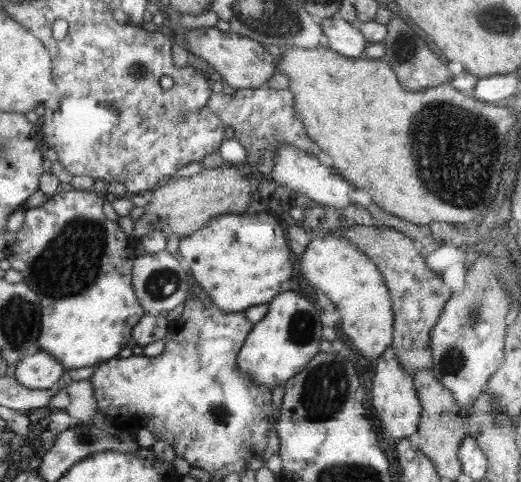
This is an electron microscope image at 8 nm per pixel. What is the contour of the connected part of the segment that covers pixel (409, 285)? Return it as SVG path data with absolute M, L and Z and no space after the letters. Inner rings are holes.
M354 223L350 227L339 227L339 231L333 235L345 237L360 251L366 251L385 280L393 309L393 342L390 347L401 366L410 375L418 370L430 370L433 355L430 353L429 339L441 311L451 297L450 287L430 271L424 256L414 249L413 240L390 227L376 229L376 225Z

